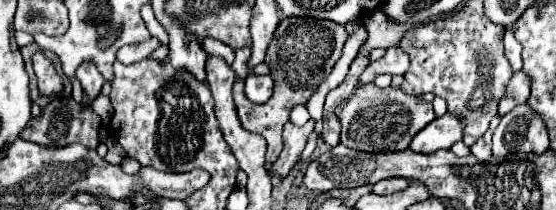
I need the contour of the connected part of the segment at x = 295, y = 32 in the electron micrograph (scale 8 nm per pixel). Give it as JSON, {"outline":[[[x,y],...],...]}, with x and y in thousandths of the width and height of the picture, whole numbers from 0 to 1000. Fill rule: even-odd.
{"outline":[[[507,90],[500,119],[493,186],[478,252],[478,300],[489,329],[493,367],[493,438],[475,500],[460,500],[441,462],[439,390],[426,376],[417,419],[417,448],[432,586],[450,633],[464,633],[482,671],[482,748],[478,776],[493,776],[507,719],[507,605],[518,576],[522,510],[547,490],[579,395],[579,376],[597,338],[608,290],[615,224],[626,167],[619,119],[597,100],[568,100],[568,90]],[[572,386],[572,405],[568,405]],[[565,405],[565,424],[561,424]],[[547,433],[554,433],[547,452]]]}

